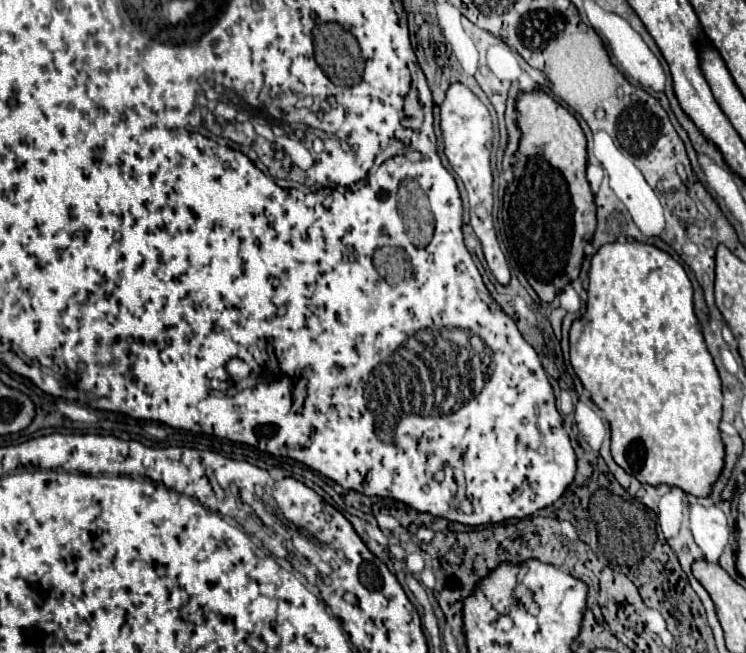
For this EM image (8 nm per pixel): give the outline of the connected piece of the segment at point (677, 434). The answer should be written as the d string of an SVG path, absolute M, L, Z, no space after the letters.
M616 241L612 245L604 245L598 249L598 253L592 257L590 265L590 283L588 283L588 301L586 301L586 313L580 321L574 321L570 329L570 363L580 377L582 385L590 391L592 401L602 409L604 417L610 423L612 429L612 457L614 461L630 475L634 475L644 485L668 485L678 487L684 493L696 495L696 497L708 497L712 493L712 485L720 477L724 469L724 443L720 437L720 417L722 417L722 385L718 369L712 361L712 355L706 349L704 335L700 321L694 313L694 293L692 283L680 263L676 263L666 251L660 251L654 245L646 245L640 241Z

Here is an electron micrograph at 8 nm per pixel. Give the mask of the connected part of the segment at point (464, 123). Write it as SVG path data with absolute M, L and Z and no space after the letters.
M452 83L446 91L446 99L440 107L442 113L442 135L444 135L444 153L452 165L452 169L464 181L470 199L470 225L478 239L482 241L484 257L494 273L494 277L506 285L510 281L510 271L506 265L506 257L500 251L494 223L492 223L492 169L490 169L490 153L492 153L492 119L486 105L462 83Z

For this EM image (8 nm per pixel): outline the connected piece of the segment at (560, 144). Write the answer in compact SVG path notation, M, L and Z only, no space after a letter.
M544 91L524 93L518 99L518 127L522 131L514 181L504 195L504 225L518 261L540 301L552 299L580 275L584 245L596 229L594 193L586 179L586 135L570 115Z

